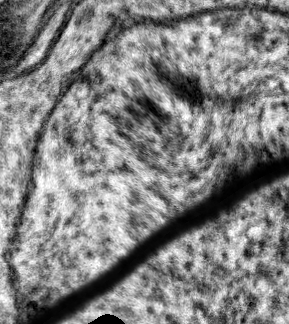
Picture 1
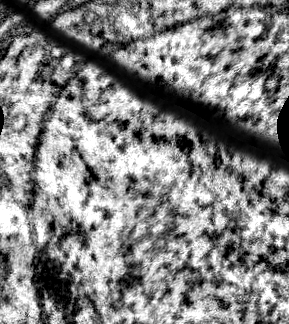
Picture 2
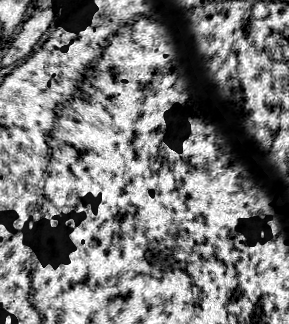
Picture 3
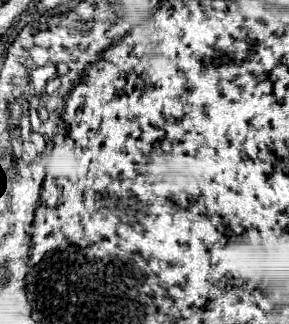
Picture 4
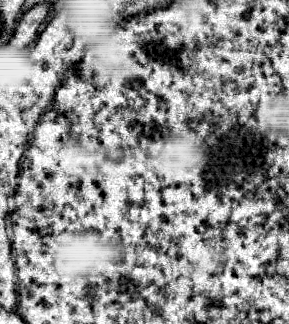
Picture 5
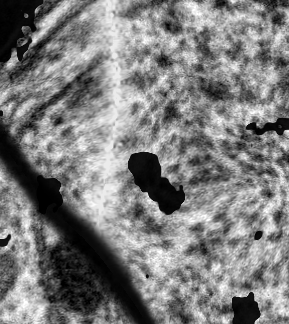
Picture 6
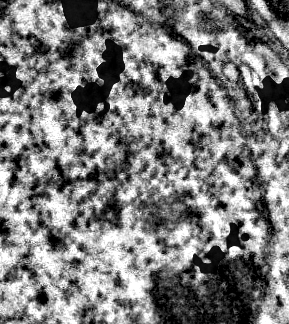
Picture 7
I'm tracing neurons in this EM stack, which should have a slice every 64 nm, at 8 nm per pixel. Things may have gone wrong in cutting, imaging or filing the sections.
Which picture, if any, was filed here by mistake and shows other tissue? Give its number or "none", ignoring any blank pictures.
none

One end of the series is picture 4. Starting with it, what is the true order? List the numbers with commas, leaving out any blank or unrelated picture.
4, 7, 6, 2, 1, 5, 3

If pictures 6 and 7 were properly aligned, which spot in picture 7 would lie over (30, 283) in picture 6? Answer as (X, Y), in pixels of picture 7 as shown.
(276, 294)

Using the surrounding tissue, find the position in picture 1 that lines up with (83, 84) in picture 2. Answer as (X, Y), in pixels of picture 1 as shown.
(66, 110)

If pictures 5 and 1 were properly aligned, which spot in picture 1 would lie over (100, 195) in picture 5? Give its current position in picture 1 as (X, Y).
(98, 204)

